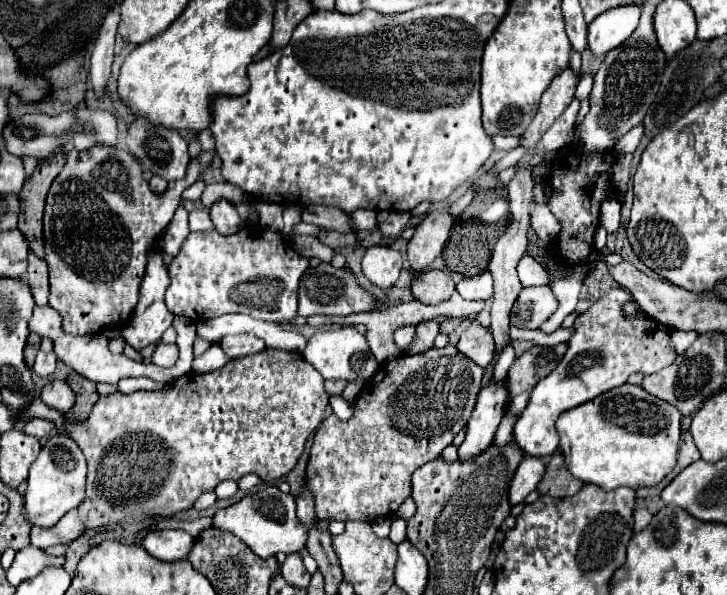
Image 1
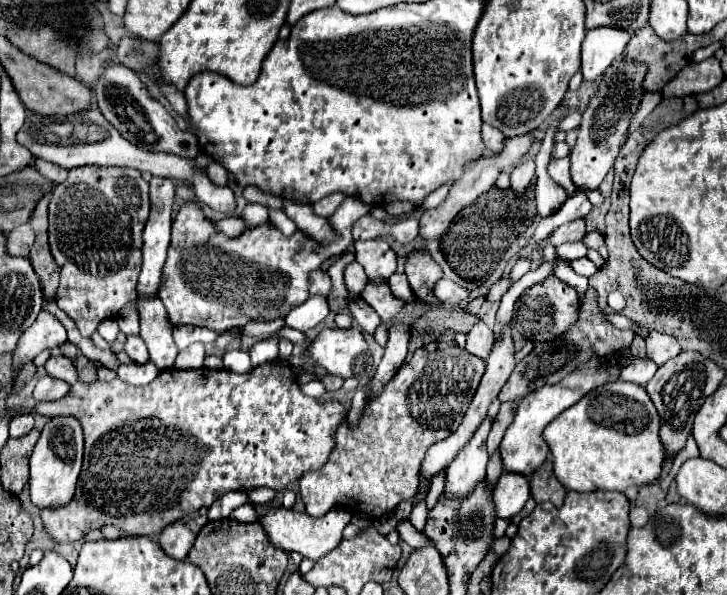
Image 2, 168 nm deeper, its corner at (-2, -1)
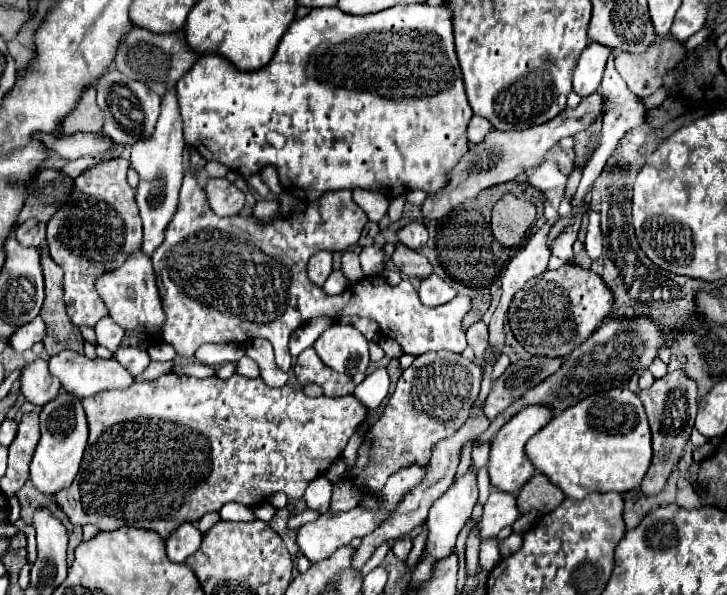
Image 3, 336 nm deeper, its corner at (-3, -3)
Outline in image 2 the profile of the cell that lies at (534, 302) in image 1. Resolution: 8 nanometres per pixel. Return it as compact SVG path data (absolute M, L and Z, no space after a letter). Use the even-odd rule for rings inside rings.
M548 277L546 281L536 283L528 291L522 293L522 297L518 299L518 307L514 311L512 323L528 339L550 341L550 339L560 337L562 333L566 333L566 329L576 321L578 309L580 309L578 293L570 285L562 283L560 279Z

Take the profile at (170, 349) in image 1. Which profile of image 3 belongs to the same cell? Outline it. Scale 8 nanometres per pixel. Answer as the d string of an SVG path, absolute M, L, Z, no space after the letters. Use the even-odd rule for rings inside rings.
M141 249L133 251L133 255L129 255L129 259L125 259L125 263L121 267L117 267L117 271L109 271L105 275L99 275L95 281L95 287L103 299L109 315L113 317L113 321L119 327L143 331L147 335L157 335L161 331L161 325L165 321L165 313L161 307L161 297L157 291L151 259Z

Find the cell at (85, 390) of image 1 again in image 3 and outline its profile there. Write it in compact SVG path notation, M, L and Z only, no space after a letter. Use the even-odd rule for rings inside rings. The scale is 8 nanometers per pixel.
M41 247L41 265L45 275L45 303L41 309L41 319L45 319L47 333L43 339L45 351L55 355L63 349L83 353L83 337L79 329L71 323L63 303L63 271L49 257L47 249Z

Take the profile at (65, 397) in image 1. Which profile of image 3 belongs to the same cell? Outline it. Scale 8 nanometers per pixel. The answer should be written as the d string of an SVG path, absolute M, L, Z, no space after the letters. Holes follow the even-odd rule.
M35 359L27 363L19 375L19 381L21 381L23 397L29 403L39 405L39 407L55 399L57 393L61 391L61 383L55 375L49 373L45 359Z

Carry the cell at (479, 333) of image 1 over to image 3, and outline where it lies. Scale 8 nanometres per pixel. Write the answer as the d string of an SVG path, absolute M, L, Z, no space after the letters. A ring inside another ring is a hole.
M477 321L473 323L469 329L467 329L467 343L469 347L475 351L475 357L481 359L483 353L485 353L485 347L487 347L487 325L483 321Z

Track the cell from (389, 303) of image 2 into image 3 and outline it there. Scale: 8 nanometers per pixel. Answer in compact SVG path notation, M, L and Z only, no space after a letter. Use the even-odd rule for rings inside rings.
M199 153L189 155L189 169L183 177L183 187L179 195L179 205L165 229L165 239L157 251L153 251L153 269L157 275L157 287L161 303L165 307L165 327L161 327L159 343L167 343L175 349L177 357L191 359L195 349L203 343L247 343L249 339L267 339L275 349L275 363L279 369L289 371L289 337L291 333L315 317L327 317L331 321L343 317L365 317L379 325L381 335L397 341L405 353L419 357L427 351L451 351L463 353L467 347L465 331L461 327L463 317L471 309L469 297L455 297L453 301L439 307L425 307L419 301L415 287L409 279L403 279L399 285L391 287L381 275L365 277L339 295L327 295L307 277L307 259L317 251L341 251L357 245L361 231L367 223L367 213L353 201L351 191L329 191L321 199L309 201L303 211L293 213L291 217L279 217L269 223L263 223L255 215L237 215L237 217L217 217L205 199L205 189L197 181L197 171L205 167L205 159Z

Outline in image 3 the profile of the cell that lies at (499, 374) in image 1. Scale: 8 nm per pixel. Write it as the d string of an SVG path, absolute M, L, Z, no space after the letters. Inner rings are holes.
M483 443L481 447L473 447L473 461L471 461L471 469L477 473L481 467L487 465L487 457L489 457L489 443Z

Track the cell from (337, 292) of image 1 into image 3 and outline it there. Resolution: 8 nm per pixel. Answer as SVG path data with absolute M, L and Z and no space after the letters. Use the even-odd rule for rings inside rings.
M319 251L317 255L313 255L307 263L307 273L309 279L313 283L317 283L319 287L325 283L325 279L329 277L329 273L333 271L333 255L329 251Z

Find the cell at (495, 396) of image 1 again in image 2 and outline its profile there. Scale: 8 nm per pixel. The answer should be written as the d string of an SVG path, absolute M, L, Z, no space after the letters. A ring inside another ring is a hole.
M486 417L480 429L476 429L476 433L472 435L472 441L468 441L468 445L464 445L464 449L460 449L460 453L456 455L456 461L448 465L446 469L448 481L444 487L446 497L464 499L474 491L476 483L486 477L486 463L488 463L486 437L490 425L492 421Z

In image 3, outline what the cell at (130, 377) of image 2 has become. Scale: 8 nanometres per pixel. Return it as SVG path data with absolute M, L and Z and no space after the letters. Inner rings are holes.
M61 351L61 353L53 355L49 359L49 371L59 377L65 391L69 391L81 399L97 395L101 391L109 391L109 389L125 389L135 381L133 375L117 363L117 359L99 359L99 357L89 359L77 351Z

